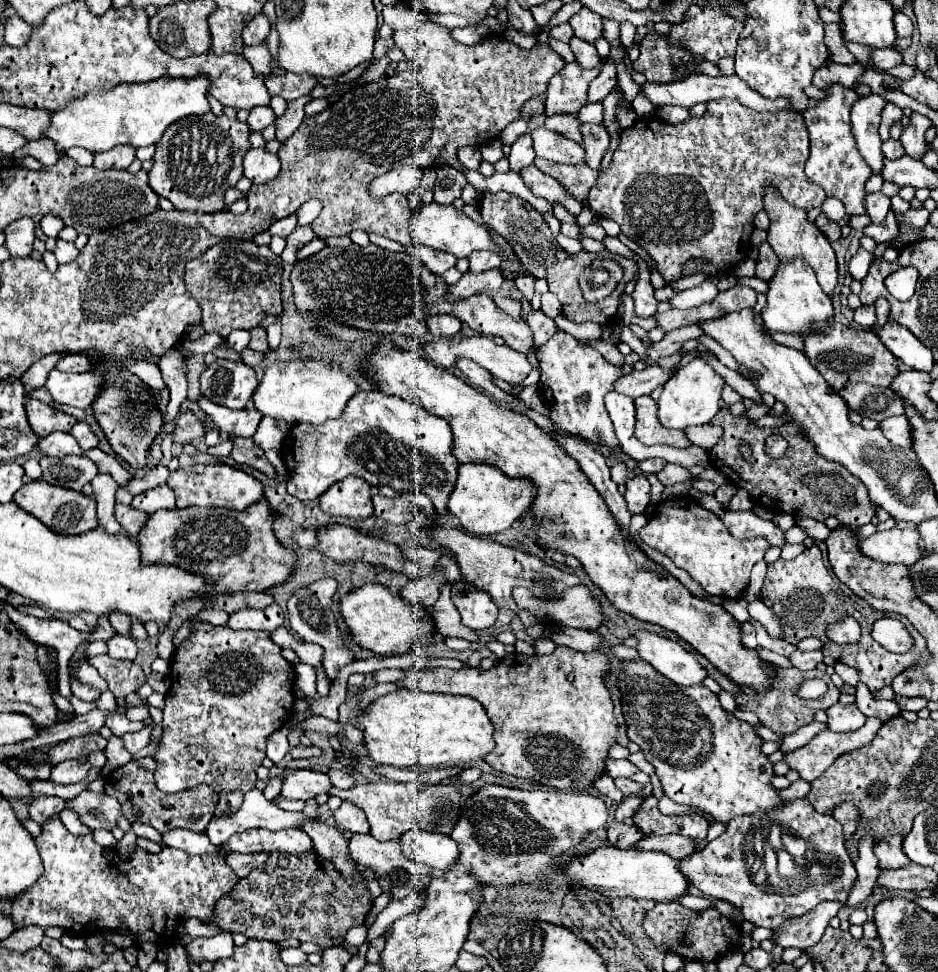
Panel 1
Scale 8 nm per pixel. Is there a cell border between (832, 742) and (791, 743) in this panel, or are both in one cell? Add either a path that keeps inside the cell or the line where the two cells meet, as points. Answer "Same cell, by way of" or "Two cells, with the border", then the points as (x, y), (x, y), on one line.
Two cells, with the border (785, 755), (800, 749), (800, 747), (804, 747), (818, 733), (825, 731), (827, 728)

